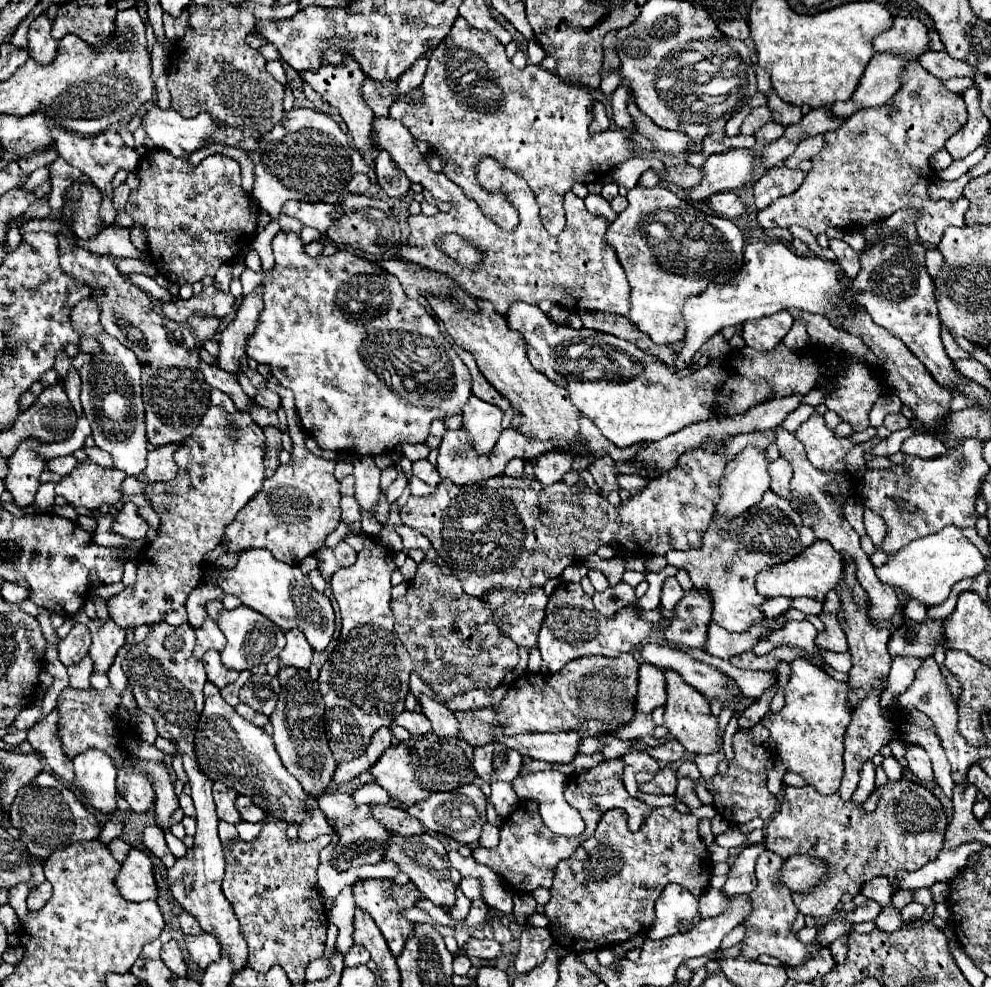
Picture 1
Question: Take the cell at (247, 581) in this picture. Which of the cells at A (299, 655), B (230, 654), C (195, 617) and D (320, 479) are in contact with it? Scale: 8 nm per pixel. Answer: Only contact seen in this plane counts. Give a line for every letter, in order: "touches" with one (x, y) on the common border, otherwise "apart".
A: touches (303, 635)
B: touches (264, 615)
C: touches (220, 589)
D: touches (271, 555)

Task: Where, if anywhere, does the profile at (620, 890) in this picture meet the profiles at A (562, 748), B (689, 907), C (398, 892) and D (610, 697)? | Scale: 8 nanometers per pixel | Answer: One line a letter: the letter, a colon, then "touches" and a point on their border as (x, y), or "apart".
A: apart
B: touches (661, 893)
C: apart
D: apart

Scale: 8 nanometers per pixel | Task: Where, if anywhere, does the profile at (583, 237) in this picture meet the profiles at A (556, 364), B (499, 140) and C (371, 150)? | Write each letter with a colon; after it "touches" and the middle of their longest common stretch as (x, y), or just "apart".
A: touches (520, 300)
B: touches (508, 198)
C: touches (374, 134)

